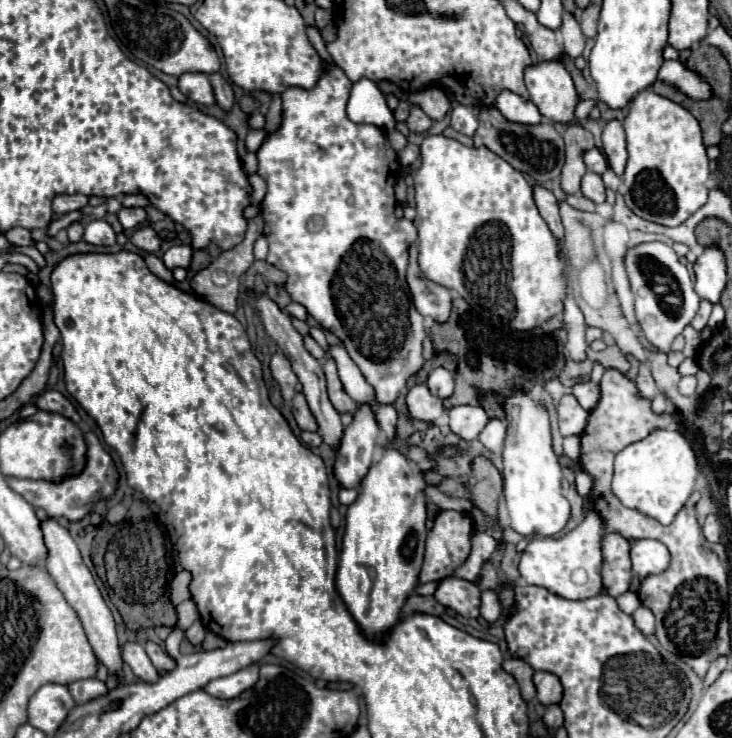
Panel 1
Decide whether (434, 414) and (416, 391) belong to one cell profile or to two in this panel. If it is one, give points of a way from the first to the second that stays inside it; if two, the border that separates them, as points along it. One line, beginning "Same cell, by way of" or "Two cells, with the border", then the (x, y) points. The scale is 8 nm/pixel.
Same cell, by way of (425, 402)

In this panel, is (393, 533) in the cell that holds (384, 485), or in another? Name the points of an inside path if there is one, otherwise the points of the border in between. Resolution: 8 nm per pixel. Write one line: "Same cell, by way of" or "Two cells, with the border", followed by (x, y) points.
Same cell, by way of (390, 509)

